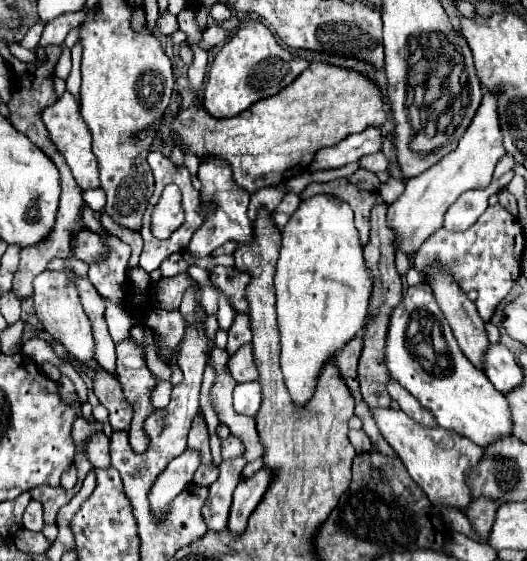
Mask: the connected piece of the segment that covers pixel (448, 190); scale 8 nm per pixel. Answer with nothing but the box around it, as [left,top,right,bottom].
[388,90,506,258]

